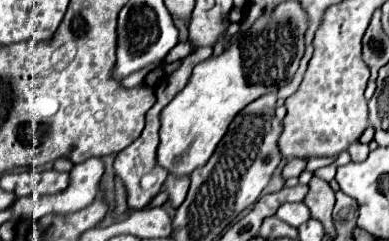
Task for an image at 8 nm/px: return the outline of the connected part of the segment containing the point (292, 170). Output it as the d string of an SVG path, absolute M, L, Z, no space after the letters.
M291 159L291 161L283 167L281 177L283 177L283 179L289 179L289 177L299 177L299 173L303 171L303 167L305 167L305 161L303 161L303 159Z

